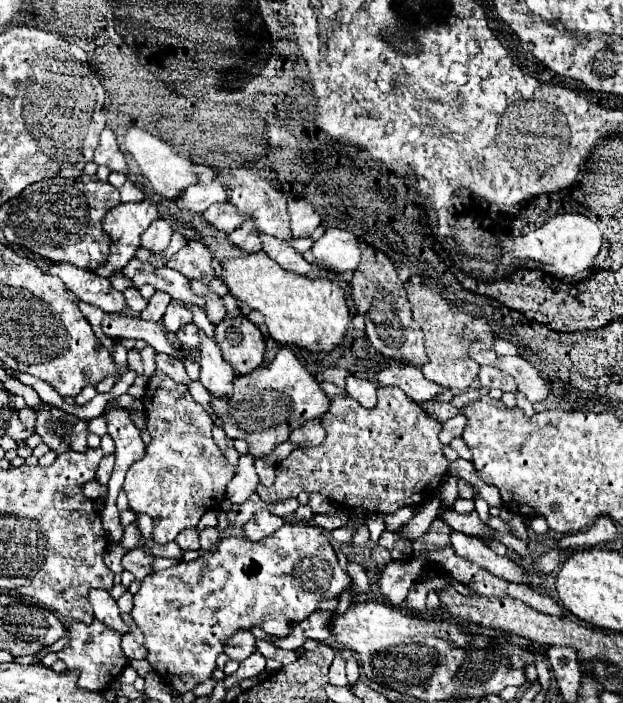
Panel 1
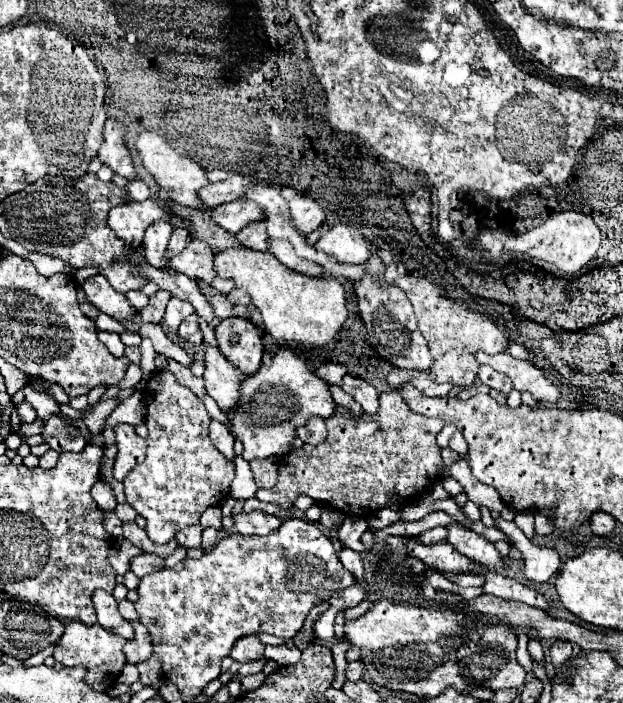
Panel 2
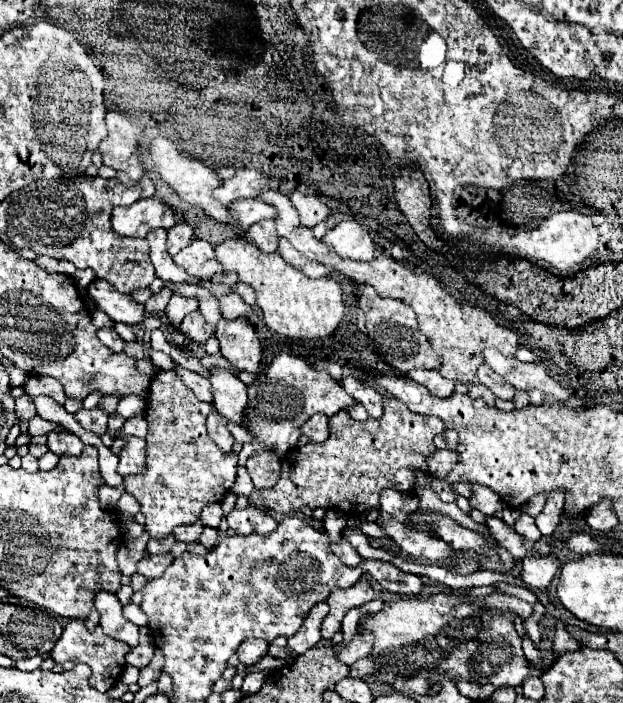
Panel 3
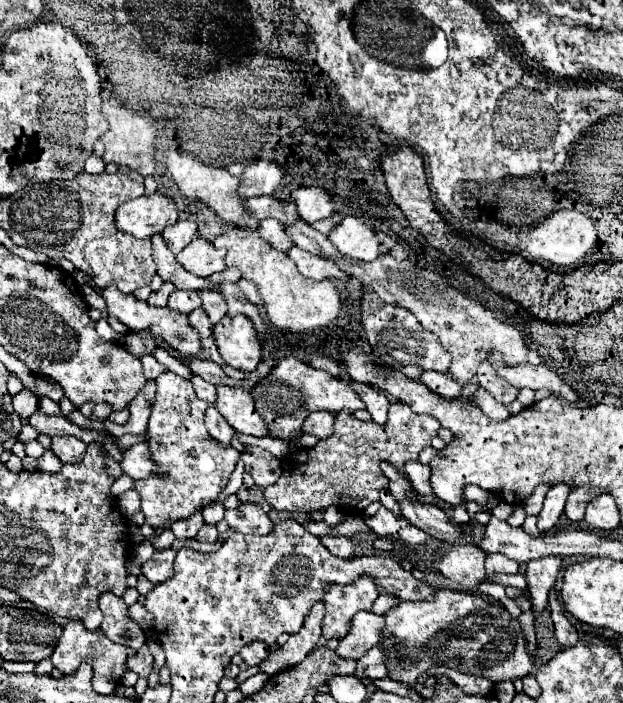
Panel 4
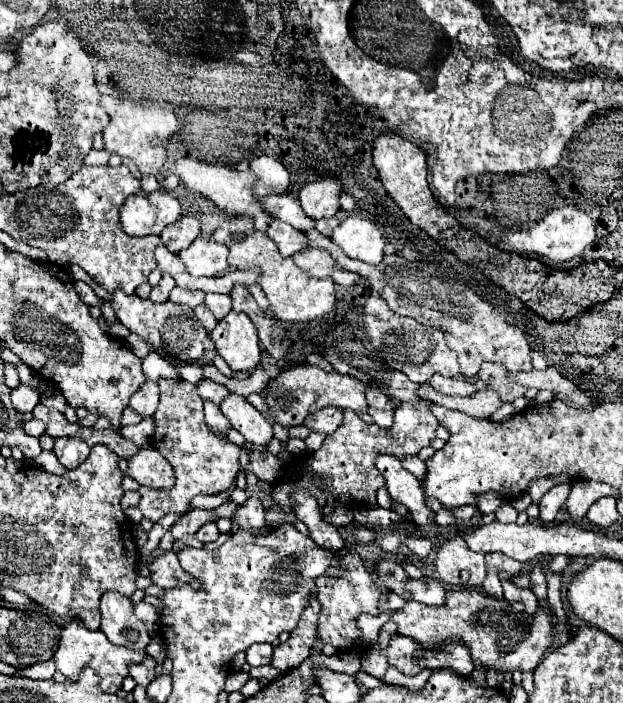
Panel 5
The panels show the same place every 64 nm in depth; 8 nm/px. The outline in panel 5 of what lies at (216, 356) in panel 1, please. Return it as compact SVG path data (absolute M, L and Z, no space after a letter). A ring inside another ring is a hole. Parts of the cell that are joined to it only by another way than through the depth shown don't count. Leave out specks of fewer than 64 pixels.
M228 394L228 398L220 404L222 414L230 420L230 424L252 444L268 446L272 436L272 426L262 418L262 414L246 402L240 394Z

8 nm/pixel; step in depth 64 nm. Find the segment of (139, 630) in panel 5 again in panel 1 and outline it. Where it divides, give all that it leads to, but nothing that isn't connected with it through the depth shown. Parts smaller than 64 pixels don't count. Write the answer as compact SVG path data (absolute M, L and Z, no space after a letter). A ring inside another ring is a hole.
M92 590L92 592L90 592L90 604L92 604L92 608L94 608L96 620L100 620L100 622L106 624L108 628L116 630L118 634L130 632L130 628L122 622L120 614L118 614L116 600L114 600L106 590Z

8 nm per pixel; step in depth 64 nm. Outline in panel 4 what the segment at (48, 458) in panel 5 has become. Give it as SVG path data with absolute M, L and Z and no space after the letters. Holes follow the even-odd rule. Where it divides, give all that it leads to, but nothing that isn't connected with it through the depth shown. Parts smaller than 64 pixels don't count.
M46 450L44 456L38 458L38 470L40 472L60 472L62 462L56 458L56 454L52 450Z

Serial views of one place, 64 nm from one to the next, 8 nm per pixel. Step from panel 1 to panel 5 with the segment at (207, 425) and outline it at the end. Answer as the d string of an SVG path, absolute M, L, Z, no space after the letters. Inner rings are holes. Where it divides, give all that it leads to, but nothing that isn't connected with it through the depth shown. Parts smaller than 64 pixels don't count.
M160 380L160 404L154 414L156 428L152 436L152 448L158 450L168 462L172 464L176 472L176 484L170 490L154 490L154 488L140 488L140 504L144 518L158 522L166 514L182 514L190 508L190 500L196 494L216 494L224 492L232 486L240 464L238 454L240 448L230 442L226 436L216 436L206 422L202 412L202 398L194 384L182 380L180 384L174 384L170 380Z

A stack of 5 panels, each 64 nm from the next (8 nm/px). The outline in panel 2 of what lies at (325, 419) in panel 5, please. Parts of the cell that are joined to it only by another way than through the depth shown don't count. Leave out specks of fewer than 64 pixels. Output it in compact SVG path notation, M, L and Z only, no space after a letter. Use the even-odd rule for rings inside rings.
M312 418L308 420L304 426L298 428L298 438L304 442L304 444L320 444L326 440L326 424L324 424L324 418Z

